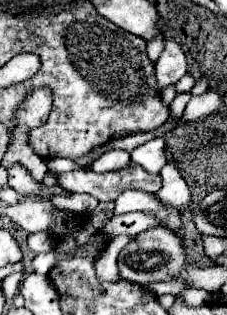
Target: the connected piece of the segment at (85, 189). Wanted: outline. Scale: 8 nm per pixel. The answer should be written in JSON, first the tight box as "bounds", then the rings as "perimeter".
{"bounds":[58,165,150,201],"perimeter":[[[134,165],[118,171],[108,171],[108,173],[86,173],[86,169],[78,169],[72,173],[62,173],[58,177],[58,183],[62,189],[70,193],[88,193],[96,197],[98,201],[112,201],[116,199],[122,191],[140,187],[142,183],[146,185],[150,175],[142,173]]]}

